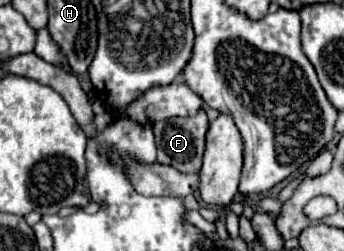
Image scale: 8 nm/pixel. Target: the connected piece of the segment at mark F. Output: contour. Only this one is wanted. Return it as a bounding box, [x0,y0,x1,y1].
[155,111,209,173]

